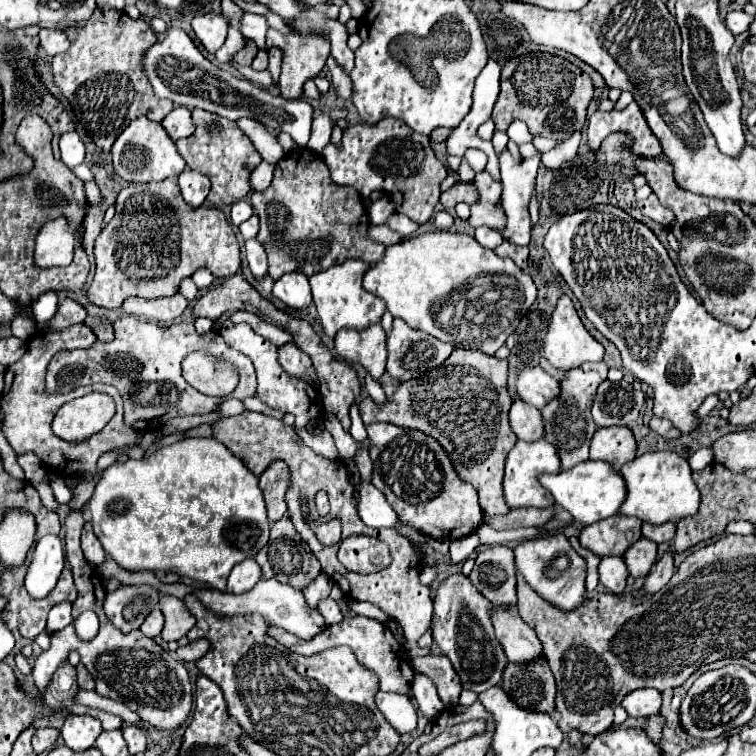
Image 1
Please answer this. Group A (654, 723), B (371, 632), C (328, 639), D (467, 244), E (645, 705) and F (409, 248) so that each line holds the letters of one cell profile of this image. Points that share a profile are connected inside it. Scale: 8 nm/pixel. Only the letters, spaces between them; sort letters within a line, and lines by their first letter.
A
B C
D F
E

